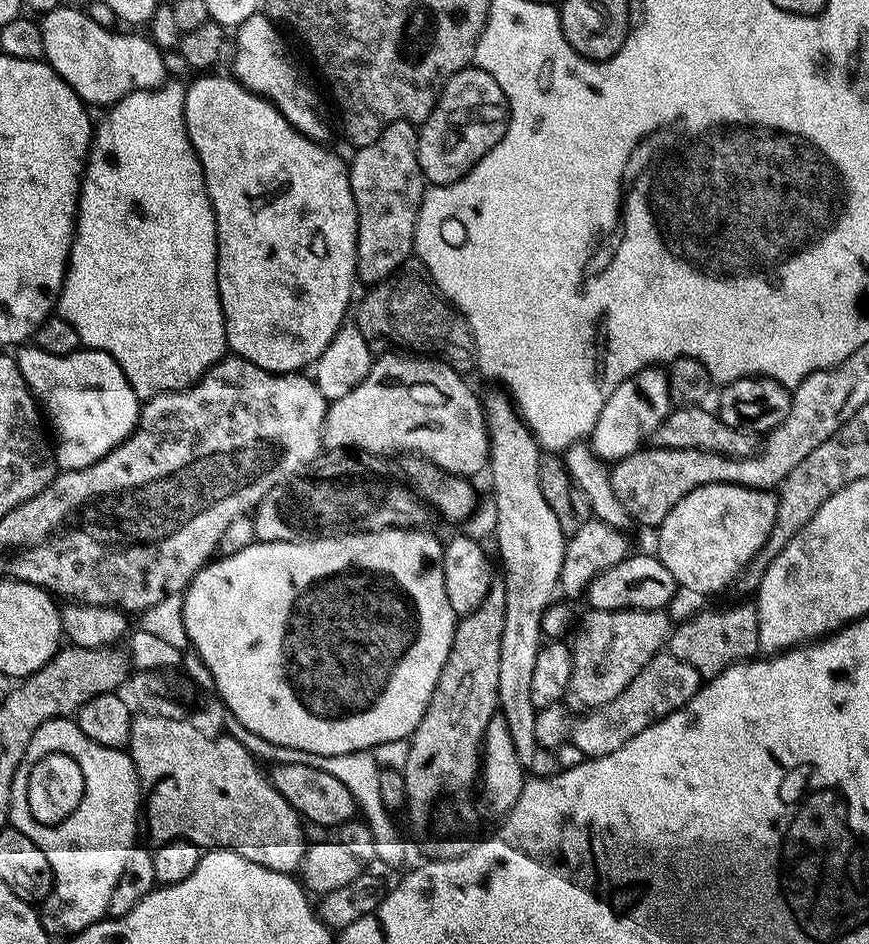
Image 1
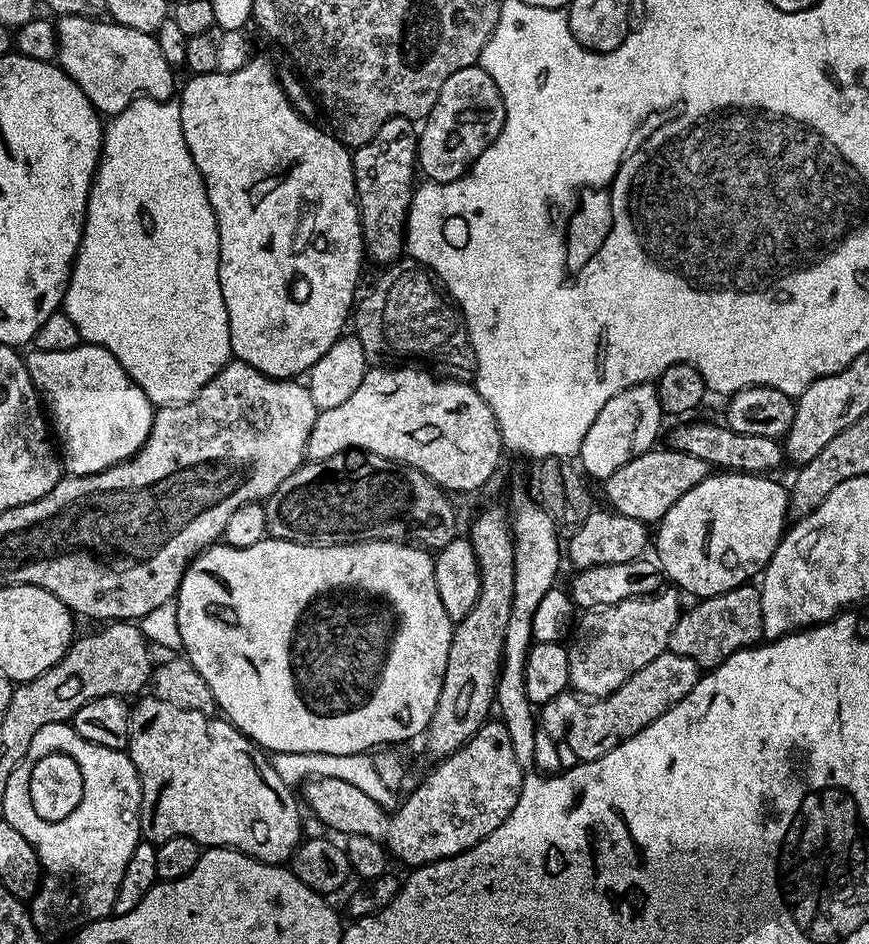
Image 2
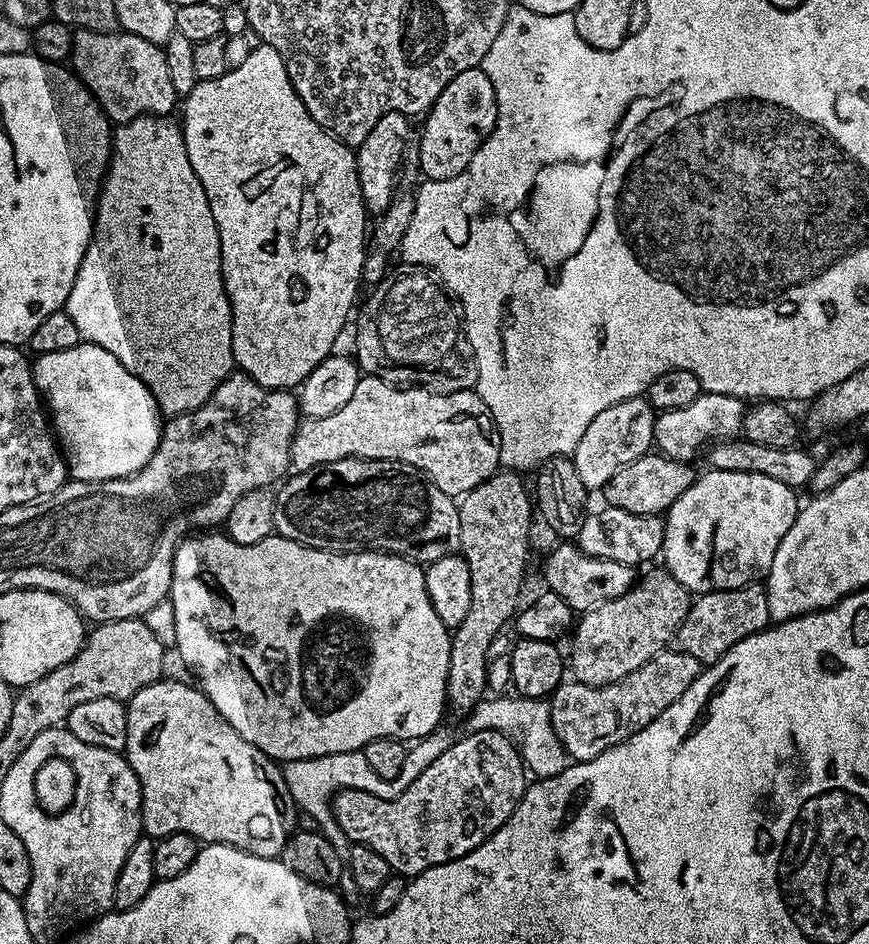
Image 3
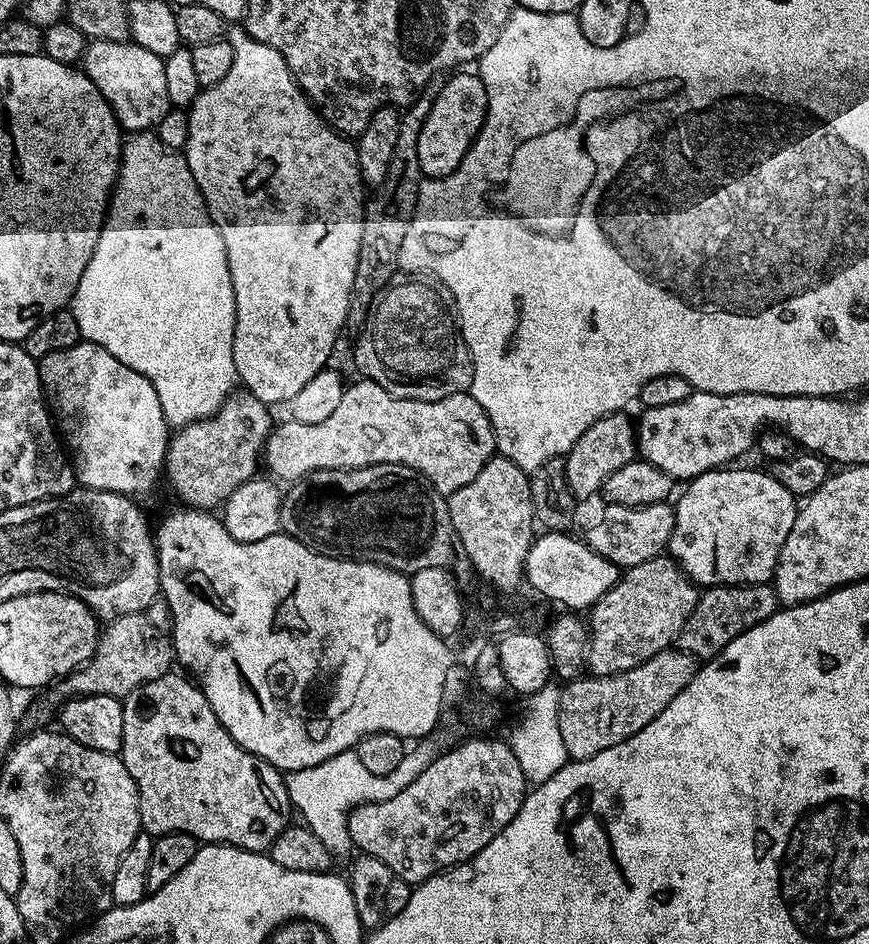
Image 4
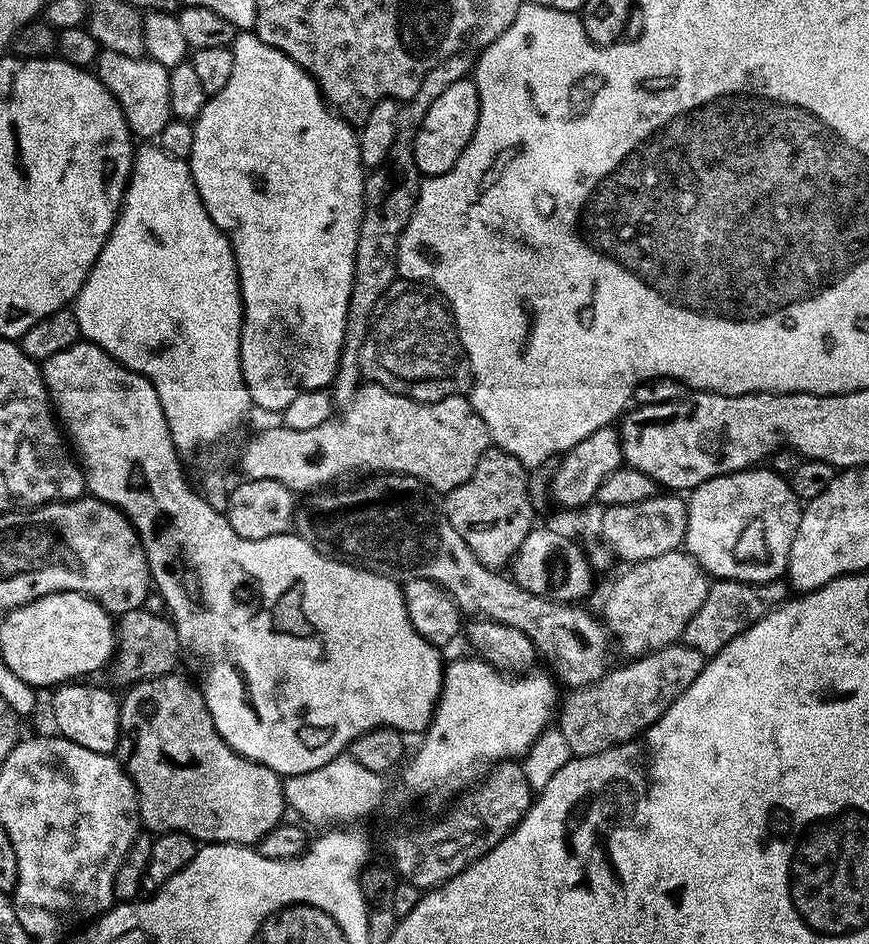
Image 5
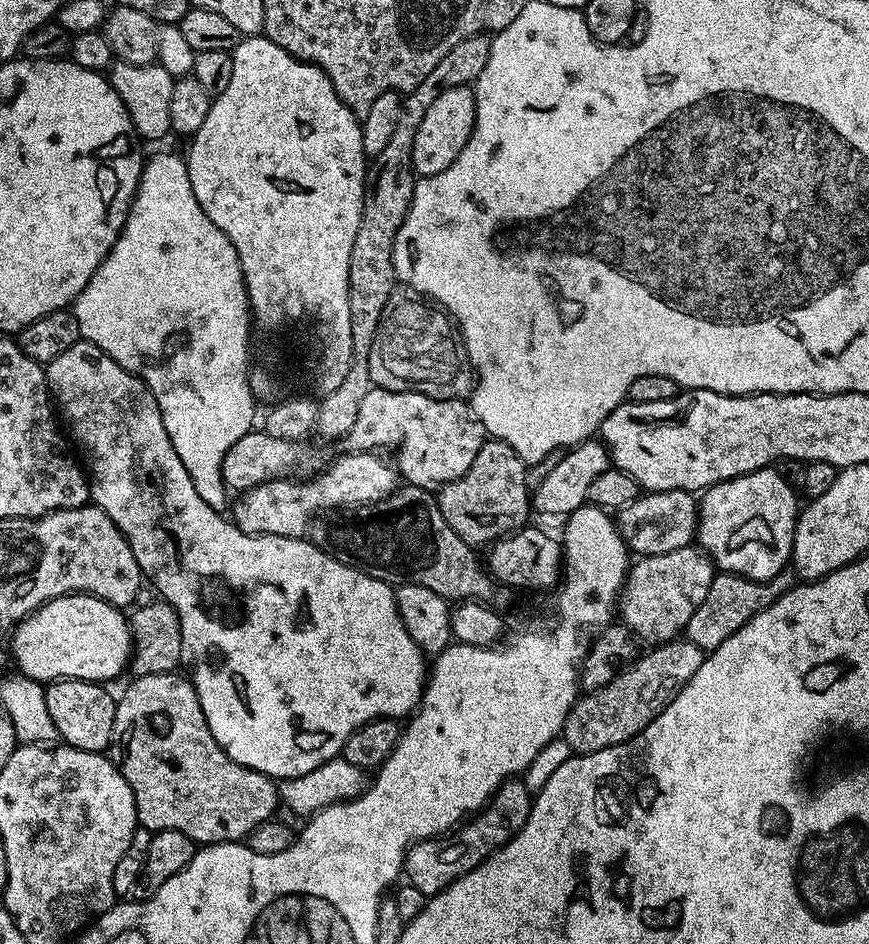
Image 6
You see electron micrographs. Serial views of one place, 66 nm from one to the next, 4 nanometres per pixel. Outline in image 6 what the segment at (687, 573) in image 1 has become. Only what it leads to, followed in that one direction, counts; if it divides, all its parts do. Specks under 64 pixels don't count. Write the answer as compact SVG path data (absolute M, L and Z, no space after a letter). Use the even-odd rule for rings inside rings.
M766 467L758 472L747 472L745 476L735 476L733 480L714 484L699 497L698 544L712 557L712 563L721 573L767 582L777 579L783 573L780 571L789 567L798 519L796 492L792 488L795 487L784 479L783 471Z

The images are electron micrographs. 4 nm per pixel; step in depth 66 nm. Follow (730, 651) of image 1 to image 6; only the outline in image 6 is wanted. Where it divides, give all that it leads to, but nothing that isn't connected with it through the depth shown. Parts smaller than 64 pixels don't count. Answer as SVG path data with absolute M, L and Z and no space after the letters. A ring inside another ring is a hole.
M718 574L713 578L702 606L698 606L698 610L694 610L694 618L690 618L686 629L687 640L694 642L694 646L704 649L705 653L722 646L726 638L730 638L739 628L746 626L746 622L750 622L762 609L768 607L776 597L793 588L793 581L784 579L761 582L749 580L747 576Z

